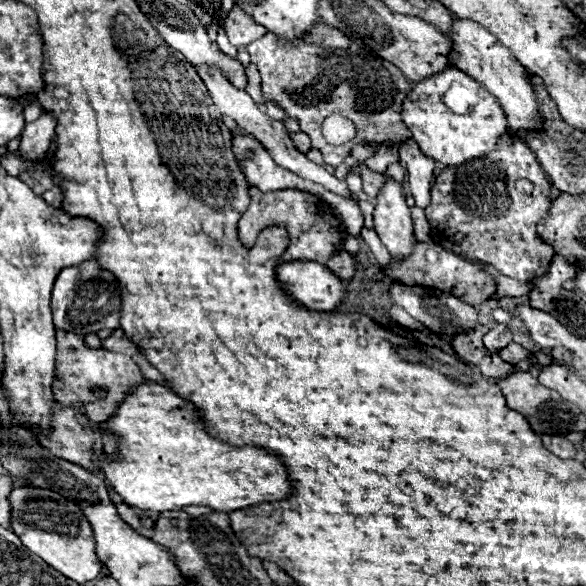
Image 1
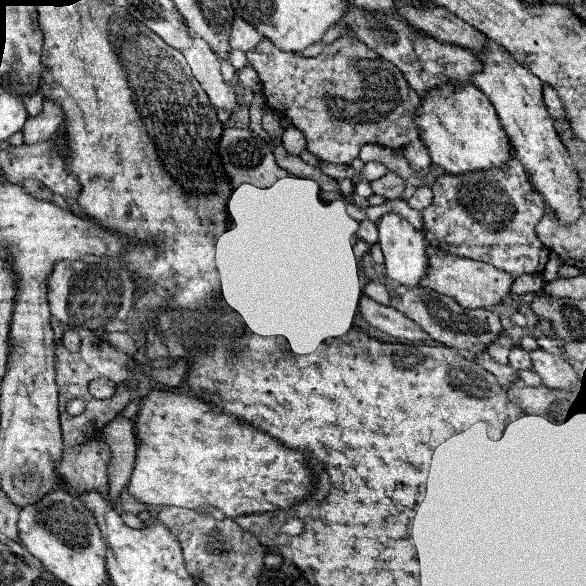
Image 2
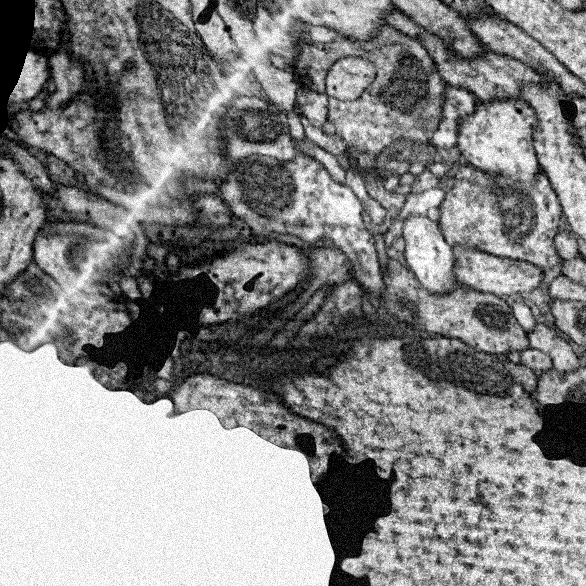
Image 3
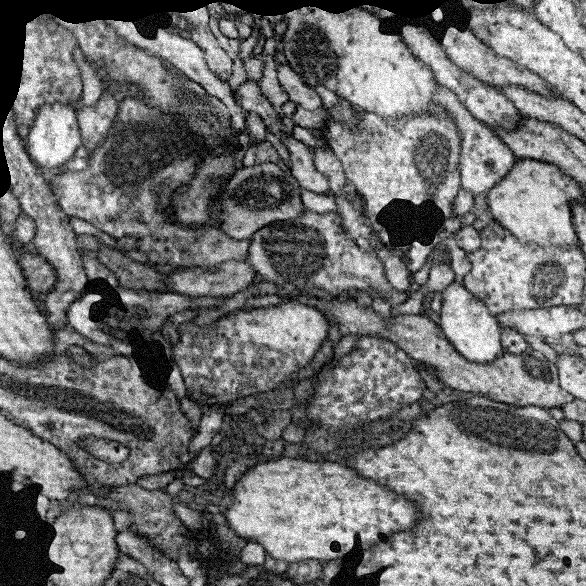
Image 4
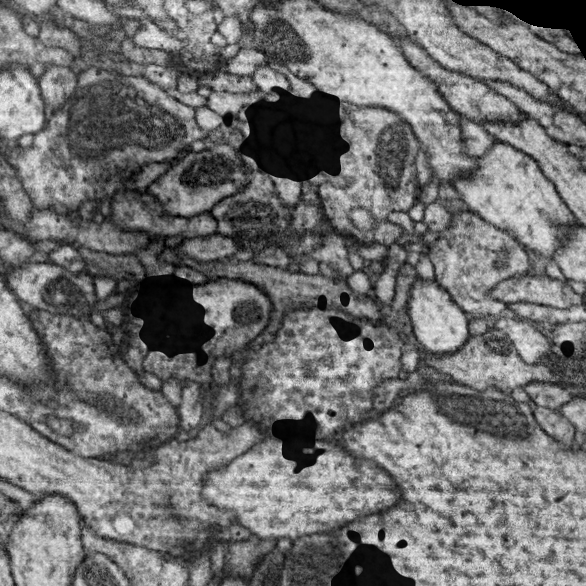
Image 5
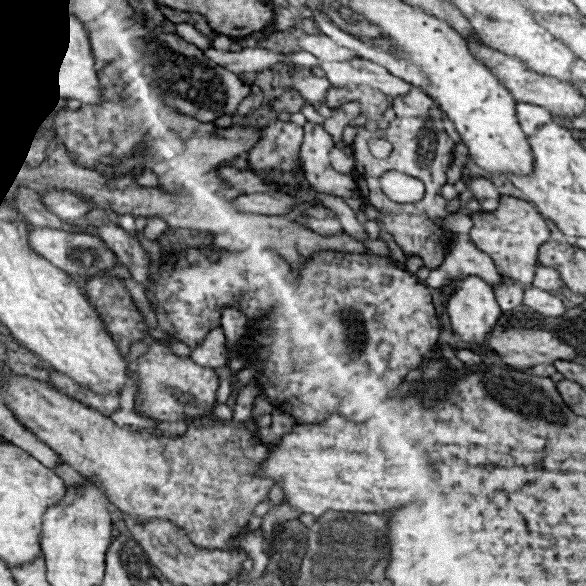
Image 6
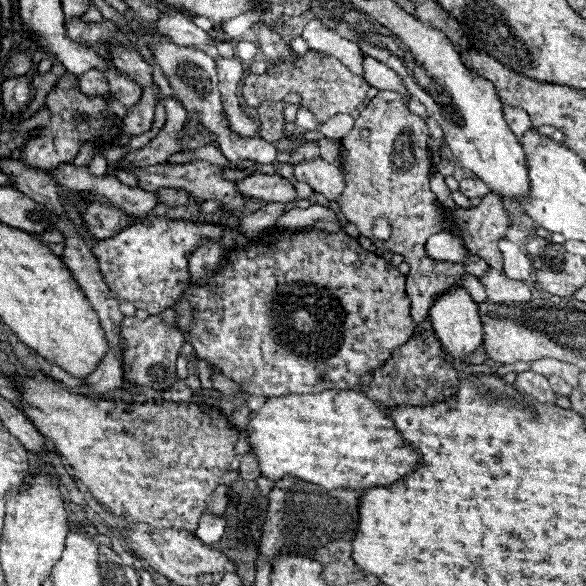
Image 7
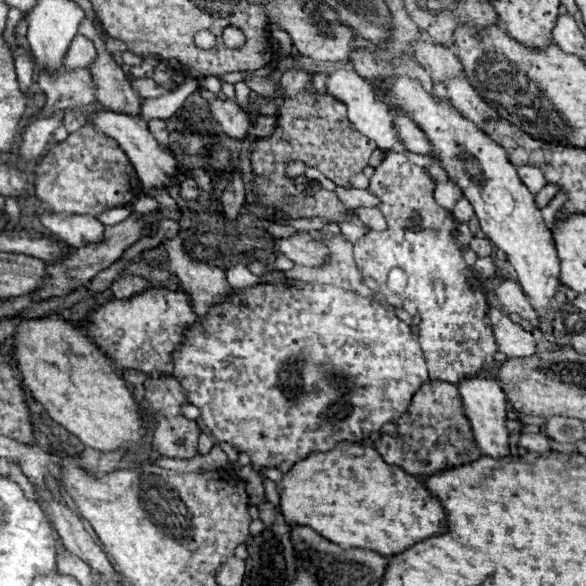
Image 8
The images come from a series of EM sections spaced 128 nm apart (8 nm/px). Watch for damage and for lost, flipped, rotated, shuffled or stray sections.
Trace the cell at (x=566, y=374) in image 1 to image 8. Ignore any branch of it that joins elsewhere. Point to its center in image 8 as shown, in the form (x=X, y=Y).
(x=512, y=340)

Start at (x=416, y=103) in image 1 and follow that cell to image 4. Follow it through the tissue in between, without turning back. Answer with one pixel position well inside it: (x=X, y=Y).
(x=535, y=201)

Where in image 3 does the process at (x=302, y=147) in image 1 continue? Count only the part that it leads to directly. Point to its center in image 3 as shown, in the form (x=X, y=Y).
(x=314, y=106)

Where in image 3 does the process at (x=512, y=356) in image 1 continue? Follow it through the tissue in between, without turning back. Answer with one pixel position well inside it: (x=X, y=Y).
(x=536, y=361)

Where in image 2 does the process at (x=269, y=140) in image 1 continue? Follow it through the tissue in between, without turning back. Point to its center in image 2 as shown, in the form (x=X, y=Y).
(x=205, y=67)

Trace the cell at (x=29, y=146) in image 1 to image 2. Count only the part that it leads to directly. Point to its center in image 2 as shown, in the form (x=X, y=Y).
(x=42, y=127)

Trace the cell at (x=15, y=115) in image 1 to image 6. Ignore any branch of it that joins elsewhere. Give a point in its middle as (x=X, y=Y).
(x=69, y=67)

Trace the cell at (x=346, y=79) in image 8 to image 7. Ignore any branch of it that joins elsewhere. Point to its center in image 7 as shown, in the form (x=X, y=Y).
(x=321, y=39)

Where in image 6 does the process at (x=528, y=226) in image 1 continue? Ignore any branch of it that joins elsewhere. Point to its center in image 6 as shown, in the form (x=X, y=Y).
(x=511, y=236)

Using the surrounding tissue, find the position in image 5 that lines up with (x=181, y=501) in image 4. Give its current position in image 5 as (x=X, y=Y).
(x=143, y=478)

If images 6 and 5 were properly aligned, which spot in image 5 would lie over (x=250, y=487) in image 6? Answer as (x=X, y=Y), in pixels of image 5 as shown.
(x=221, y=514)

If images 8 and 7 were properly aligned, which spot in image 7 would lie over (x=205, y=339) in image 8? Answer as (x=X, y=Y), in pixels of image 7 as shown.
(x=190, y=279)

